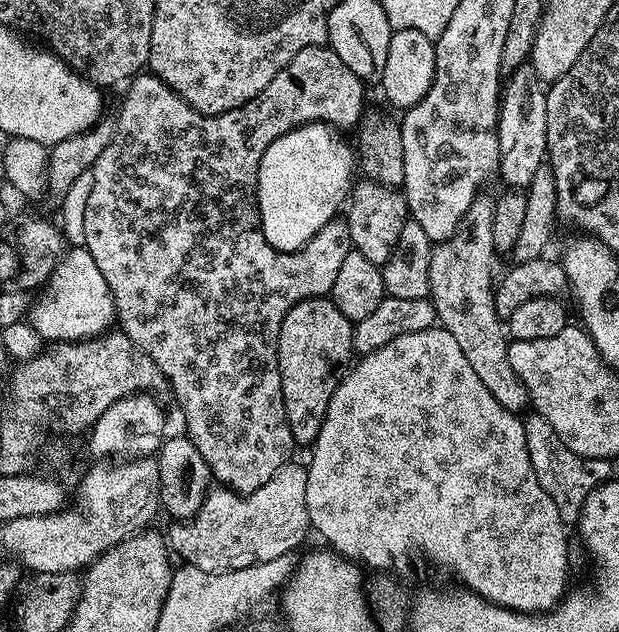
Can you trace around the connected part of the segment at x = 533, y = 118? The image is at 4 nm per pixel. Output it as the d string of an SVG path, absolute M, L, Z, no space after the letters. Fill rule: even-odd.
M531 65L514 69L503 80L502 94L500 96L500 125L496 128L500 142L500 170L499 178L504 178L509 188L527 189L530 181L534 181L534 173L542 166L542 160L548 153L546 141L546 91L542 80L536 75L536 70Z

